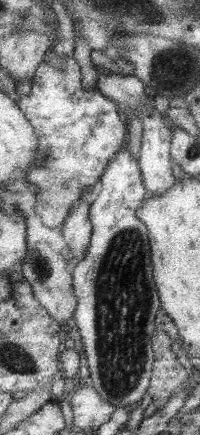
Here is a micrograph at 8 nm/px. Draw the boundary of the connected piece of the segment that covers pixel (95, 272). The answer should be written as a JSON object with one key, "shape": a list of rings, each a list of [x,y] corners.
{"shape":[[[128,147],[120,149],[97,181],[88,210],[91,223],[88,247],[82,259],[70,268],[77,301],[73,318],[88,364],[87,384],[104,401],[127,410],[139,405],[150,384],[154,315],[160,305],[151,265],[150,237],[137,216],[146,193],[138,161],[130,155]]]}

